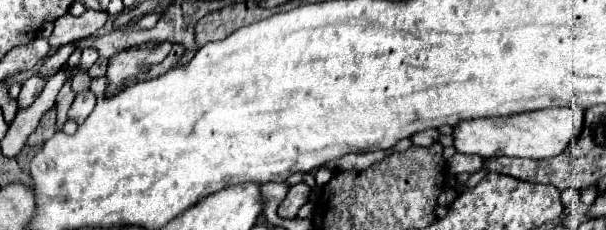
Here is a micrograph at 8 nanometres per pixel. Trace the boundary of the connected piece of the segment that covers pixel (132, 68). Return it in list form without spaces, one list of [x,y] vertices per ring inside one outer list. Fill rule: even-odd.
[[[161,42],[159,46],[151,48],[151,50],[121,50],[119,54],[115,54],[113,58],[109,58],[109,66],[107,66],[107,94],[113,94],[117,90],[121,90],[121,86],[133,82],[137,78],[137,74],[145,72],[149,66],[163,62],[163,58],[169,54],[171,44],[169,42]]]

